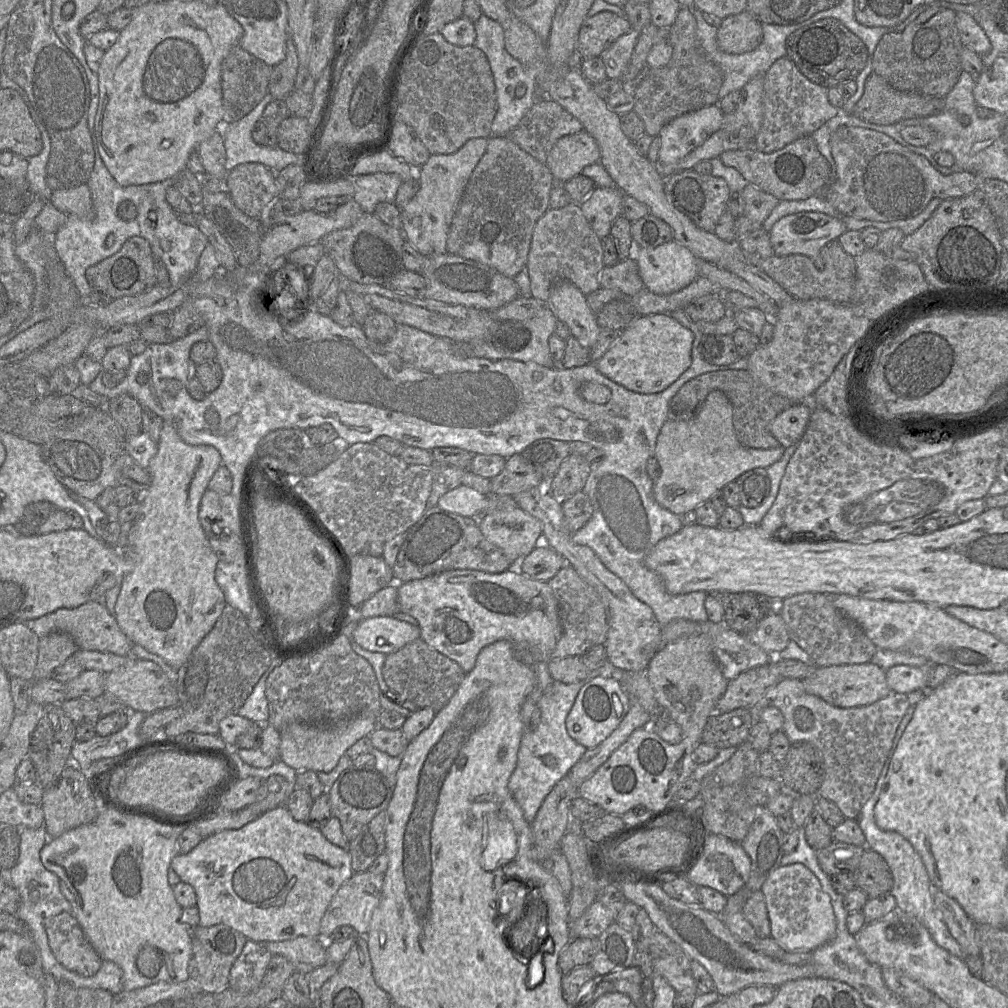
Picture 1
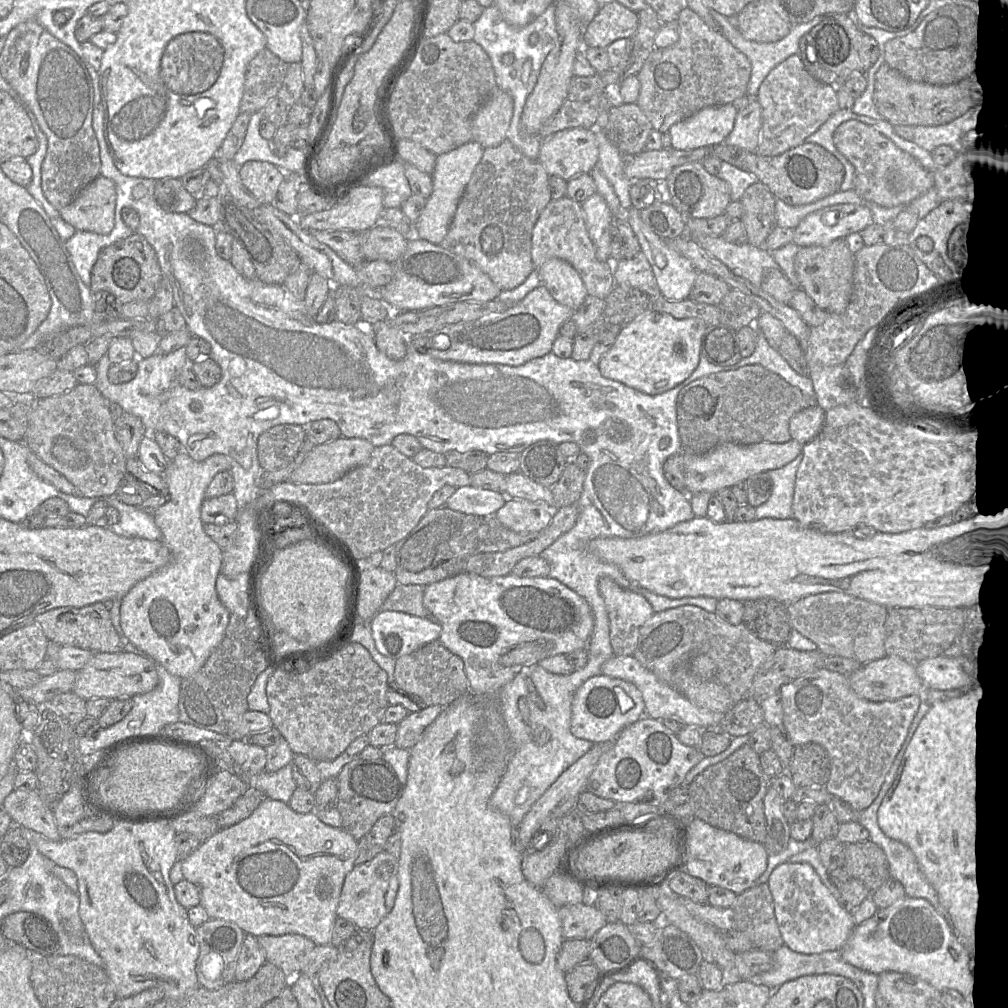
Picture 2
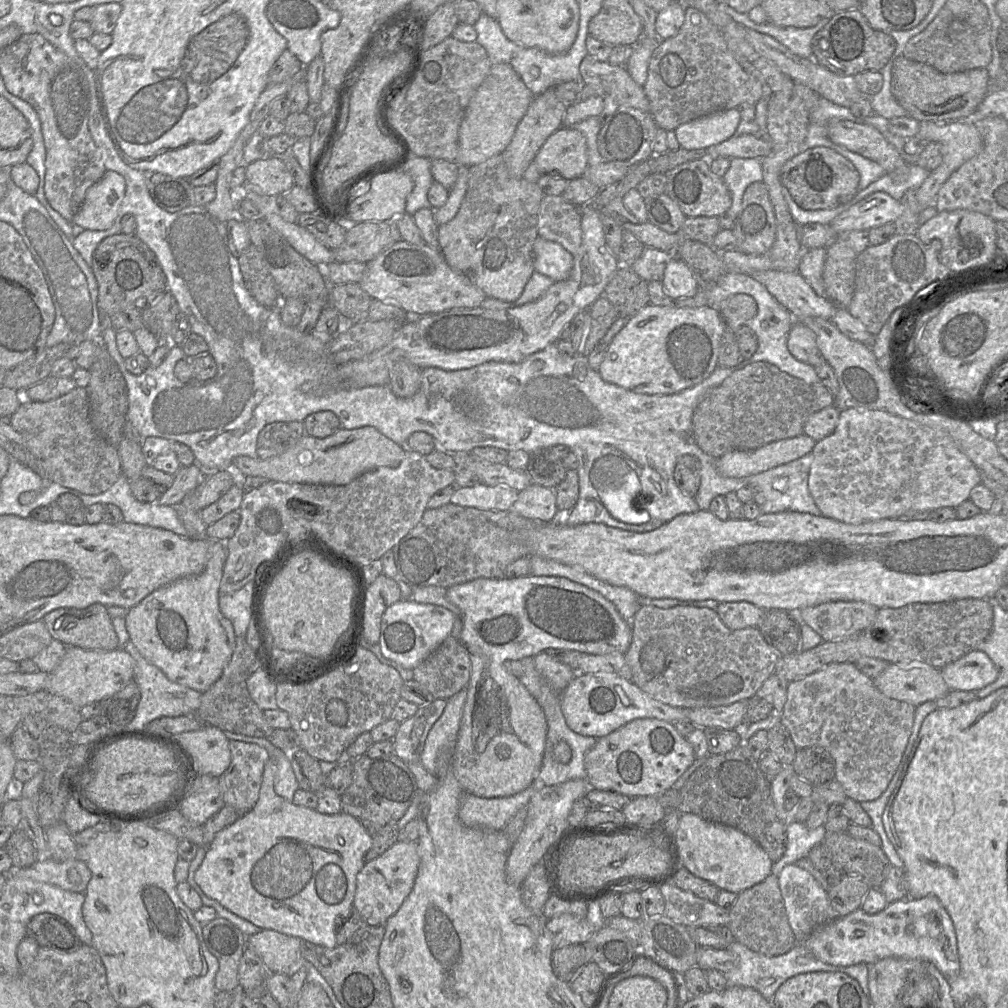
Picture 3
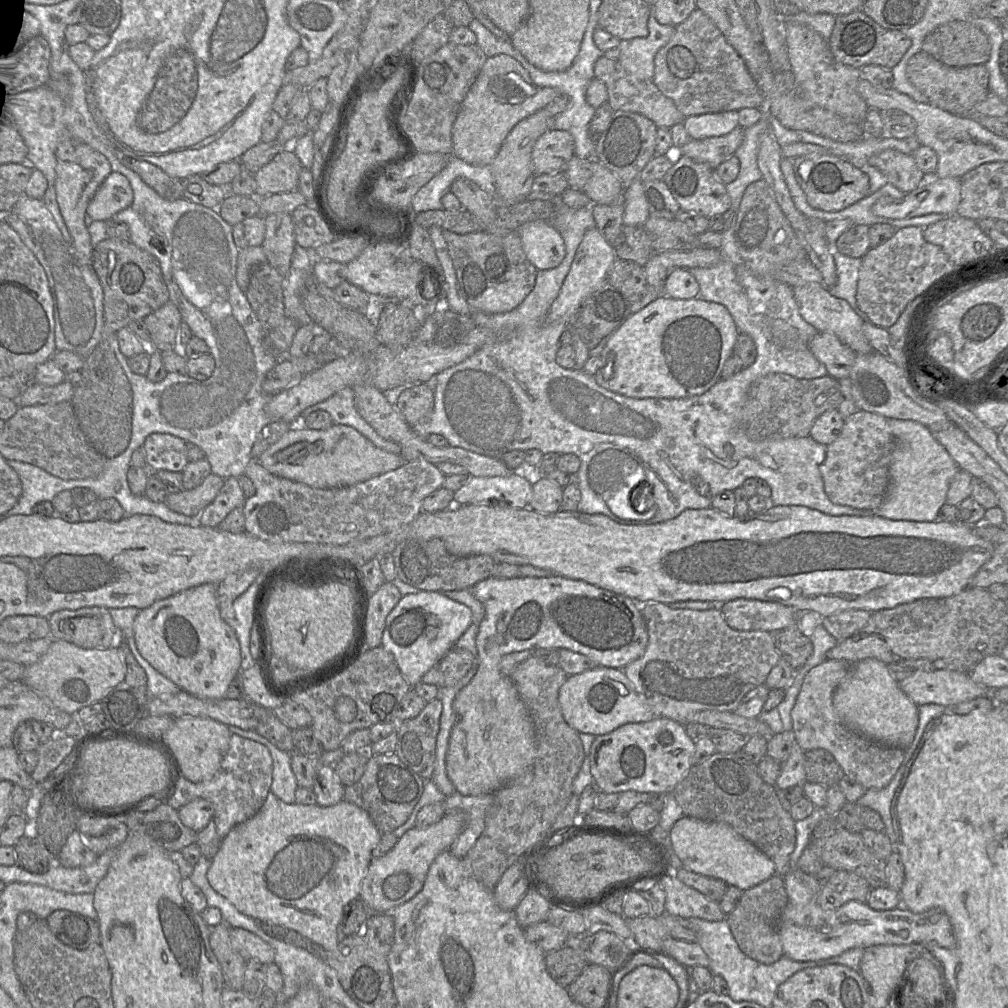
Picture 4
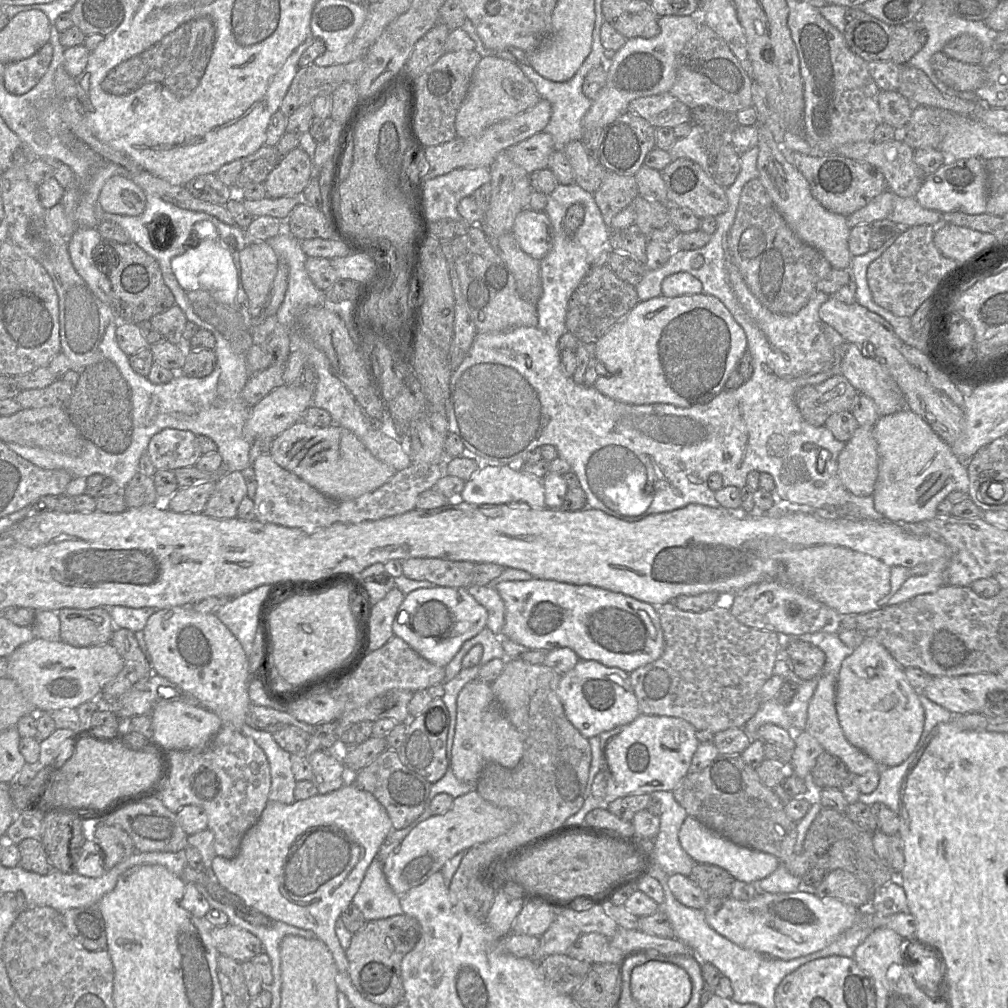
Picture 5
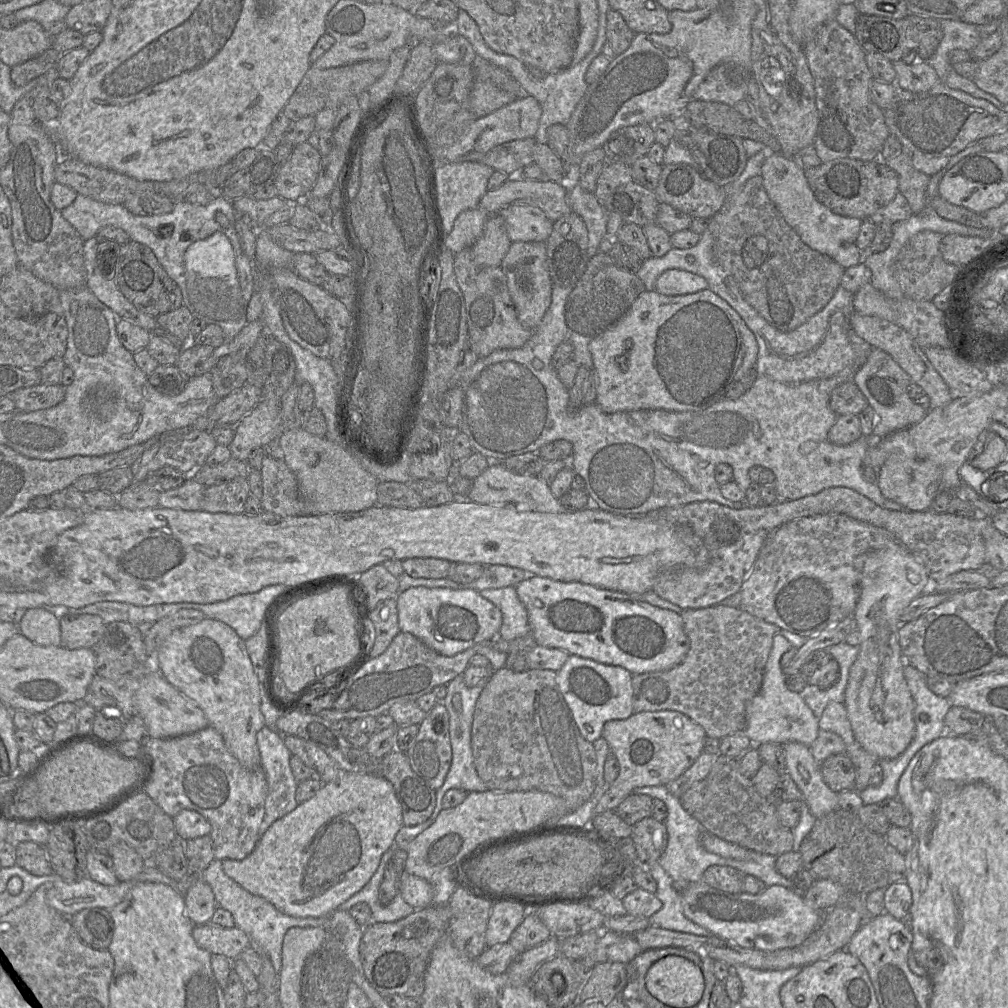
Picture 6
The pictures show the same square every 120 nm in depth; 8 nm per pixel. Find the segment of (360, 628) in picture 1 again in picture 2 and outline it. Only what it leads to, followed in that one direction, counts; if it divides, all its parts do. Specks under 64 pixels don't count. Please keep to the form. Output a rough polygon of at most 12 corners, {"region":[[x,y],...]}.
{"region":[[378,612],[377,650],[394,660],[439,640],[433,617]]}

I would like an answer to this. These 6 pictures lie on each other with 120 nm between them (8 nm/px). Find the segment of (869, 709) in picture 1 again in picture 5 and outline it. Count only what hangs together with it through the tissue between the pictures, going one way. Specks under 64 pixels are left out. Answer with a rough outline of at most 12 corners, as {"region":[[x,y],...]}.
{"region":[[836,675],[819,679],[804,731],[849,772],[881,766],[845,737],[836,711]]}

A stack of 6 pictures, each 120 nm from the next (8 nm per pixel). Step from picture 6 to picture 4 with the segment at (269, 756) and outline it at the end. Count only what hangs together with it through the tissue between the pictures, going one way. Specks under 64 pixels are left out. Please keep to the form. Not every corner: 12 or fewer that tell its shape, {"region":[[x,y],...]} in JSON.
{"region":[[228,726],[231,734],[261,743],[273,760],[270,791],[296,803],[291,754],[255,731]]}

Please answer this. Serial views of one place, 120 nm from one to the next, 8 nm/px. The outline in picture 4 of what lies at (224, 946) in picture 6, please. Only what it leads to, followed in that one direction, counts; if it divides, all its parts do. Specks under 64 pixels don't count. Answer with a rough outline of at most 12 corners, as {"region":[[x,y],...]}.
{"region":[[230,928],[234,950],[246,961],[274,963],[274,949],[255,934]]}

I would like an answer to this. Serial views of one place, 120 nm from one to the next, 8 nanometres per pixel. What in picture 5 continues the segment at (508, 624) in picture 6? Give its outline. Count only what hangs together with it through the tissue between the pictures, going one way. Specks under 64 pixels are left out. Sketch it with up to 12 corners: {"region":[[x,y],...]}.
{"region":[[491,586],[466,589],[487,610],[486,627],[500,636],[505,606]]}

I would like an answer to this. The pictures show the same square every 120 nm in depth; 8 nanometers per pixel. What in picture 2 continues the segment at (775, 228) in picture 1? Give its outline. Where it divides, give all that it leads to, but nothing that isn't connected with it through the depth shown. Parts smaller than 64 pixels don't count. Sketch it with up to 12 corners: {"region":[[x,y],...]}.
{"region":[[866,203],[828,206],[801,220],[792,243],[826,246],[873,223]]}

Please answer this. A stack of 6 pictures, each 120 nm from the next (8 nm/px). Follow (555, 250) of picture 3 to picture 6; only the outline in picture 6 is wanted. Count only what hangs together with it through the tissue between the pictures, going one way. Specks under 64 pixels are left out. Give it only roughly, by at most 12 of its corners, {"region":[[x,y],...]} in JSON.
{"region":[[536,206],[499,214],[511,242],[546,242],[554,222]]}

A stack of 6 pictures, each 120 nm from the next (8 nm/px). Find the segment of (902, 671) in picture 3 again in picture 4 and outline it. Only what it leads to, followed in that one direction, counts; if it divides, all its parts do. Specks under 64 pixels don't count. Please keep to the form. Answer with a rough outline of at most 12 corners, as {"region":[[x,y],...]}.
{"region":[[915,669],[901,690],[917,705],[949,707],[992,690],[967,672]]}

